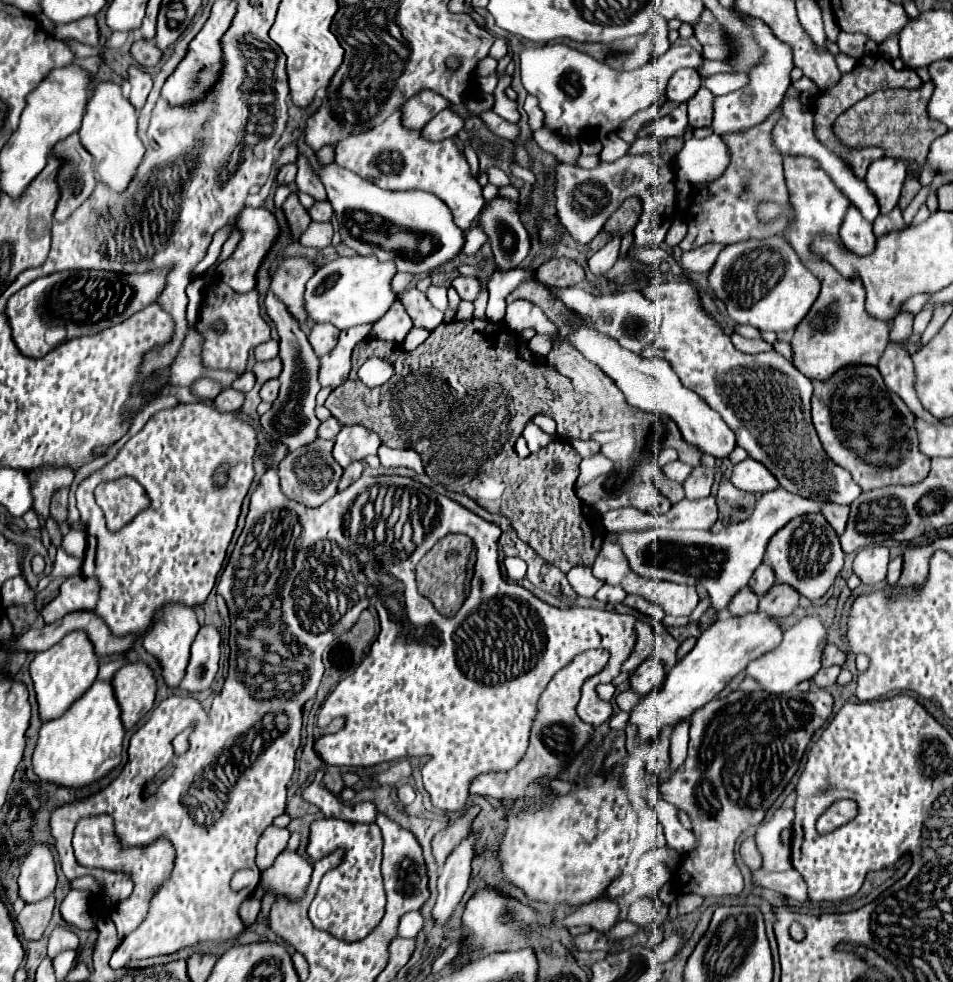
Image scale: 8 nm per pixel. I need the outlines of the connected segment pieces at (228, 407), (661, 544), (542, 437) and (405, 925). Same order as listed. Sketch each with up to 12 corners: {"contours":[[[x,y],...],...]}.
{"contours":[[[224,390],[214,400],[220,412],[234,412],[246,394]],[[778,486],[718,534],[650,528],[618,542],[636,574],[704,586],[716,610],[768,540],[818,500]],[[532,420],[524,428],[530,452],[538,452],[556,440],[566,440],[558,432],[546,434]],[[406,912],[398,924],[400,938],[414,938],[422,928],[420,912]]]}

